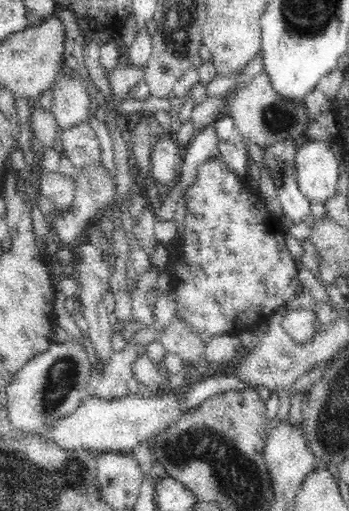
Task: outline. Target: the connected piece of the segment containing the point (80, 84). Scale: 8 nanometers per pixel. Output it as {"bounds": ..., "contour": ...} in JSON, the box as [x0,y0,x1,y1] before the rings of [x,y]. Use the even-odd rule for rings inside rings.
{"bounds":[51,72,90,131],"contour":[[[76,72],[70,77],[58,77],[53,88],[51,111],[60,131],[84,123],[89,114],[90,94],[84,78]]]}

